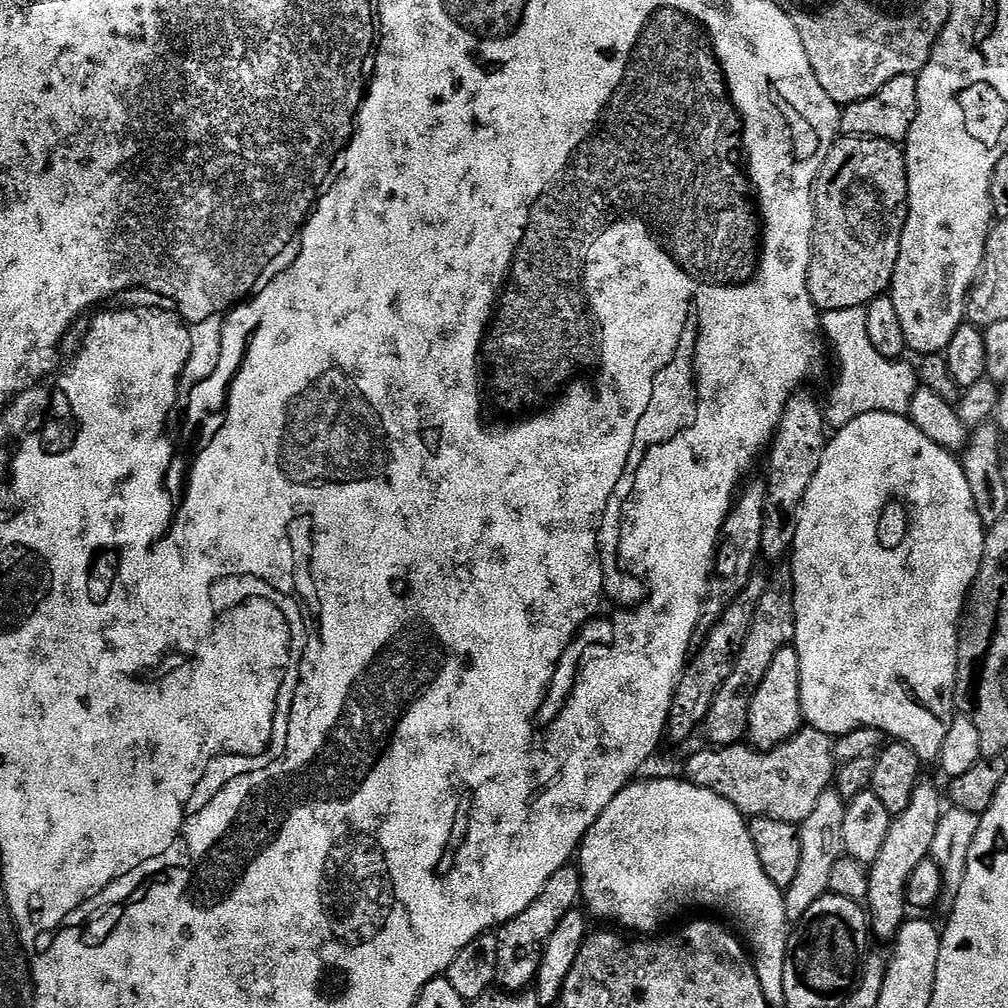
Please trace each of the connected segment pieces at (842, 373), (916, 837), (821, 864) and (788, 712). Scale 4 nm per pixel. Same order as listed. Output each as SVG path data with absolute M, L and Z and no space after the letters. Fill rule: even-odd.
M866 307L851 308L850 310L830 310L823 313L820 318L820 327L827 343L836 351L836 364L840 369L836 372L836 385L826 400L826 420L833 429L845 428L854 418L871 412L899 412L907 413L918 389L917 369L904 364L903 359L891 360L878 350L874 350L874 342L870 342L870 334L866 330Z
M917 783L912 791L910 806L895 813L892 817L890 834L886 834L886 843L876 861L867 869L868 894L866 911L870 917L870 932L880 940L895 941L898 930L910 912L908 902L908 883L910 874L922 866L922 862L932 855L934 834L938 834L938 822L946 811L946 800L932 784Z
M835 787L827 788L818 798L814 811L810 818L806 818L799 825L800 845L802 846L802 862L798 862L798 874L794 882L790 882L788 888L783 889L786 906L786 918L790 922L800 920L818 898L822 898L828 892L830 886L830 874L841 863L840 856L845 855L842 842L842 826L846 823L846 801Z
M789 646L778 650L778 654L770 662L770 670L766 670L766 678L762 678L750 702L747 743L762 752L769 752L770 749L786 743L794 733L805 727L801 698L802 670L798 662L798 650Z

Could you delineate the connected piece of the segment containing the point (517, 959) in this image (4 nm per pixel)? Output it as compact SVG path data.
M569 866L558 870L542 886L542 894L518 914L518 918L510 918L510 922L500 925L495 933L498 942L498 970L496 984L509 994L520 994L523 988L531 989L536 983L538 966L542 966L542 954L546 950L546 942L550 942L550 934L554 934L554 926L562 922L562 918L571 908L581 903L580 887L582 878L580 869Z

